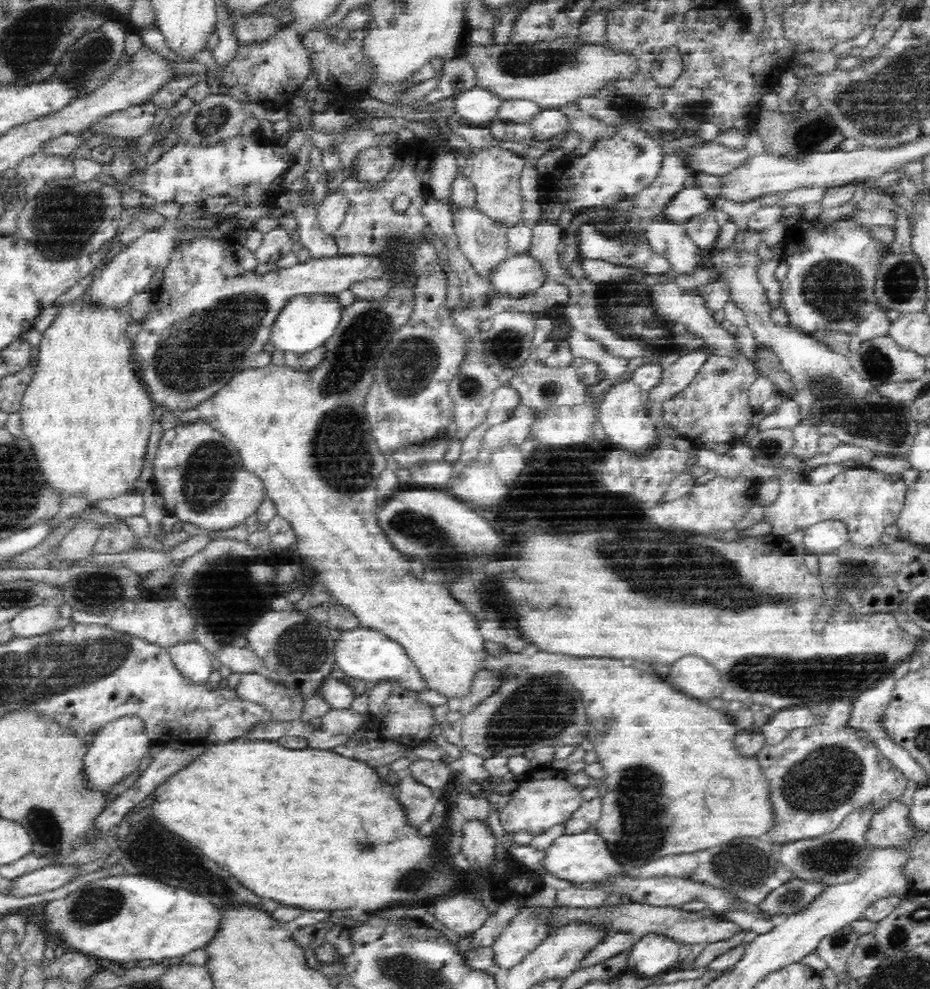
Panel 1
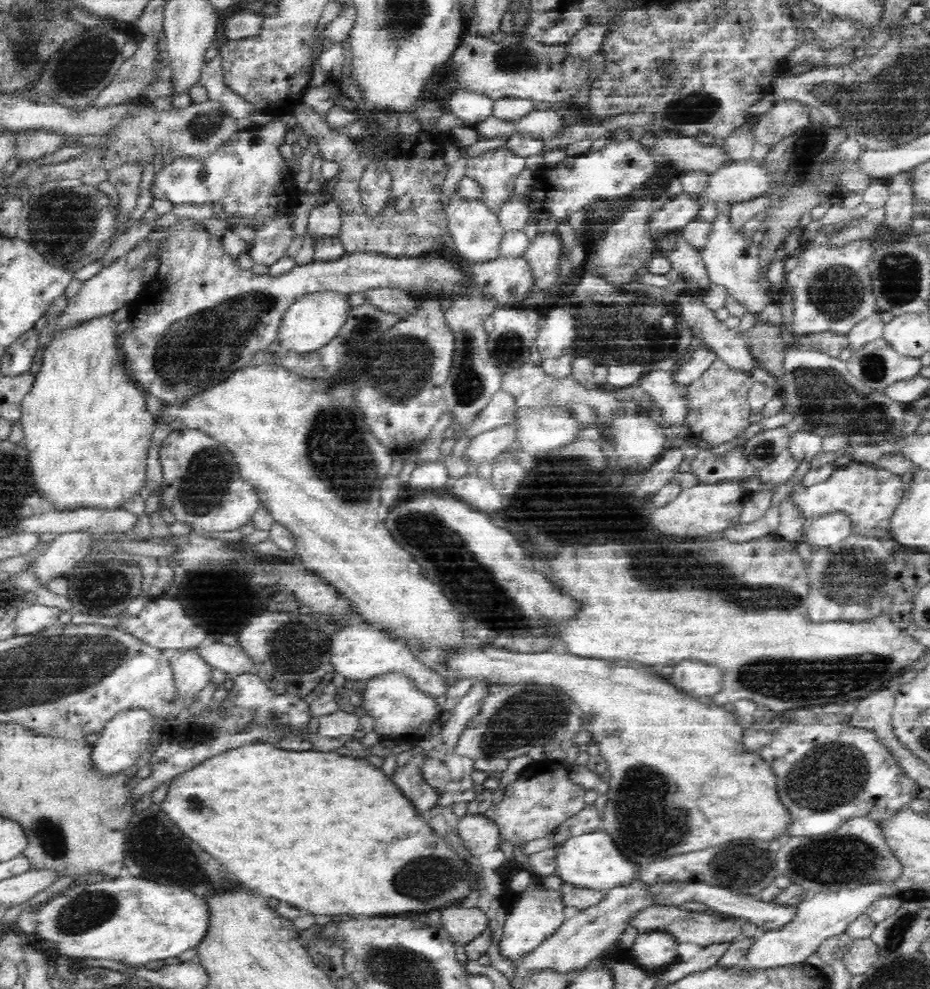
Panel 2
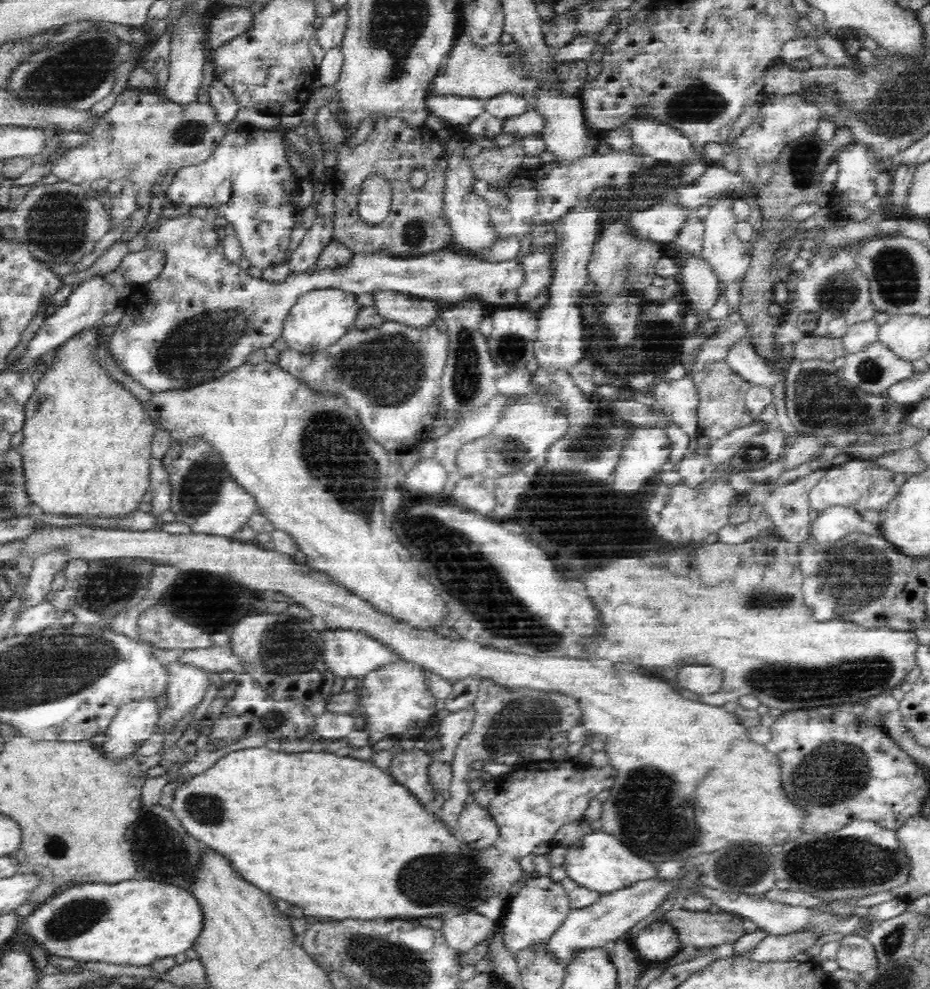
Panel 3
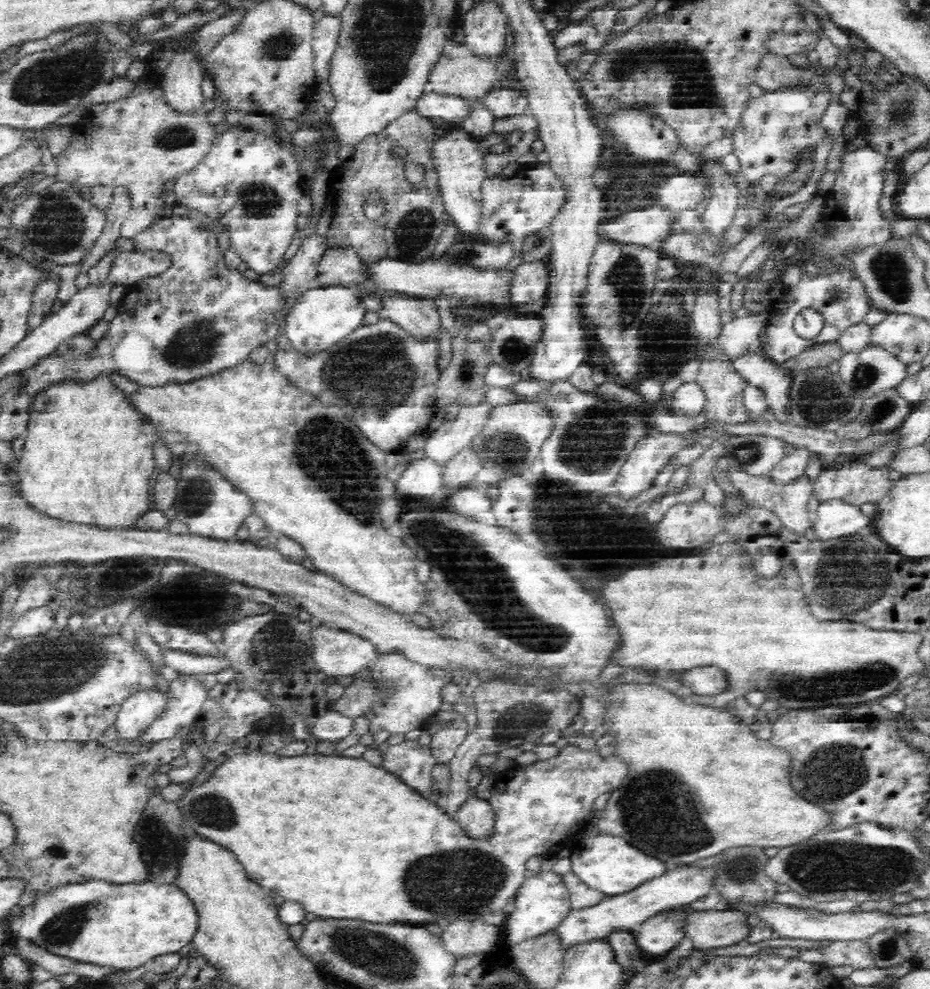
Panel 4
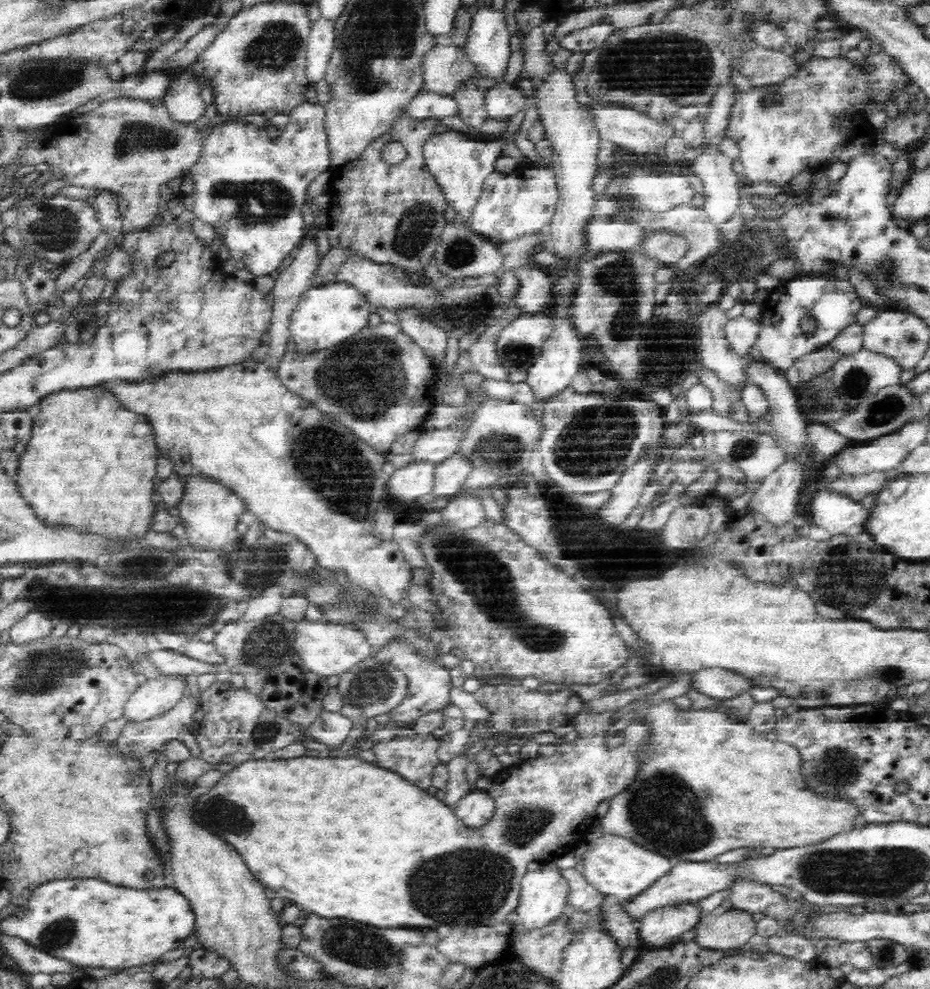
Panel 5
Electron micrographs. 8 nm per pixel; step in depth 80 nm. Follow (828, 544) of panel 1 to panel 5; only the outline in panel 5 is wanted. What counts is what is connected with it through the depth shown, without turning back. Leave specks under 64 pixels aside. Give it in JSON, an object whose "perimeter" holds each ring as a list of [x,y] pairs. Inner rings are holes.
{"perimeter":[[[828,491],[818,492],[809,505],[812,512],[812,520],[816,526],[824,528],[829,537],[838,535],[847,535],[854,532],[863,533],[867,530],[867,522],[869,519],[869,511],[864,509],[862,504],[854,502],[849,498]]]}

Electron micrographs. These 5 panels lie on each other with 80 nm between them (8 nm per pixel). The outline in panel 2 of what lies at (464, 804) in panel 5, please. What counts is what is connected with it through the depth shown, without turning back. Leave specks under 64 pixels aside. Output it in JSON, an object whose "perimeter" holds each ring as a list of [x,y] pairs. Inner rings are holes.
{"perimeter":[[[464,815],[457,822],[459,835],[470,856],[482,856],[499,848],[500,830],[489,815]]]}

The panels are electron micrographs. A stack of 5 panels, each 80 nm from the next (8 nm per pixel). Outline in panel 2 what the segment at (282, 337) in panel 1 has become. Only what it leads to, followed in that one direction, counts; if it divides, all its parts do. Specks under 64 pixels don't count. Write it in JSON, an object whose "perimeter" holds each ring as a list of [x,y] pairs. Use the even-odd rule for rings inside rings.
{"perimeter":[[[328,291],[298,296],[280,316],[275,338],[286,351],[312,352],[328,343],[330,339],[334,339],[338,328],[346,320],[348,308],[348,303],[344,301],[344,293]]]}

